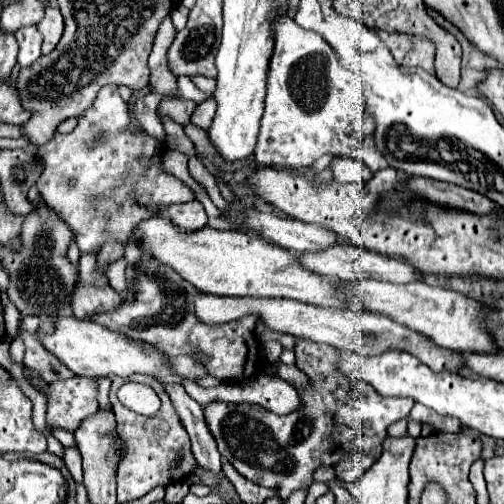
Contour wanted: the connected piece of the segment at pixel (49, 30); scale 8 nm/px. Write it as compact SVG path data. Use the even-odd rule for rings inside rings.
M47 7L45 17L37 23L39 33L43 35L43 55L47 55L61 39L63 33L63 15L57 7Z

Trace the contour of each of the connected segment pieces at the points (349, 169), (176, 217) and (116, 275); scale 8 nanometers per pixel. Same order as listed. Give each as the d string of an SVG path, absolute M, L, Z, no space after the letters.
M335 157L331 165L333 165L333 179L339 183L357 183L373 177L373 173L367 169L365 163L351 157Z
M193 200L185 205L175 205L173 209L165 209L163 215L169 215L169 219L173 223L177 223L181 229L185 231L193 231L193 229L201 229L207 225L207 213L203 203Z
M125 259L109 265L109 283L117 293L125 293L127 291L127 279L125 279Z

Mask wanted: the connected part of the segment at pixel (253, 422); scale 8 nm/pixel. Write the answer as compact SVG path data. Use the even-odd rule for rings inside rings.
M297 341L295 353L297 367L309 377L309 387L299 393L303 401L301 409L279 417L251 403L233 405L213 401L205 407L205 419L221 455L249 481L275 487L279 499L287 499L299 487L309 487L313 483L313 471L323 463L323 457L339 445L349 451L363 449L377 459L381 441L387 437L387 427L407 417L413 407L411 399L381 397L371 385L345 377L345 373L335 369L333 361L337 361L337 357L333 357L333 347L329 345Z

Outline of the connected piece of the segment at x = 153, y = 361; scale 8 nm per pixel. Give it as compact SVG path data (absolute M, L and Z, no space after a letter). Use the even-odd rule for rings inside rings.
M57 317L53 333L37 333L35 337L51 355L55 355L63 365L67 365L75 375L129 377L133 373L143 373L143 375L151 375L151 377L157 377L167 383L179 381L179 377L169 371L169 367L167 367L165 359L161 359L159 351L145 353L145 351L141 351L139 345L129 343L121 333L109 331L107 327L103 327L95 321L83 321L77 317Z

